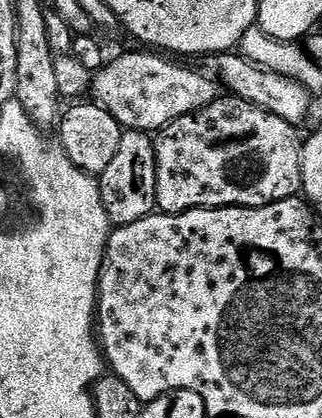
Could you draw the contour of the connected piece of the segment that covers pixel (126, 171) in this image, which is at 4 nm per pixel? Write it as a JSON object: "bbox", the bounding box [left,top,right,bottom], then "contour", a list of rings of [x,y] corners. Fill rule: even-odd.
{"bbox":[98,130,157,227],"contour":[[[129,130],[121,136],[121,144],[117,147],[117,153],[113,156],[113,161],[109,163],[109,168],[98,175],[99,191],[101,200],[105,204],[105,212],[111,217],[112,223],[116,227],[128,226],[137,220],[147,218],[156,209],[155,189],[157,188],[157,172],[155,171],[155,143],[150,133],[141,130]]]}

